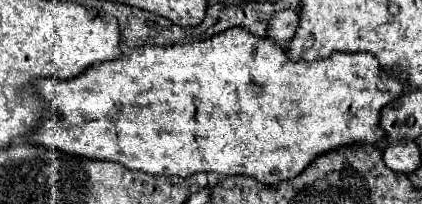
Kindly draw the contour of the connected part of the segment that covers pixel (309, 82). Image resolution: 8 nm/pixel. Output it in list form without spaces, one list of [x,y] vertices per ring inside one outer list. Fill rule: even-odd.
[[[242,26],[200,42],[142,46],[130,56],[94,64],[70,80],[40,78],[38,88],[48,104],[62,112],[62,118],[46,118],[42,128],[30,134],[32,144],[54,146],[84,158],[120,162],[130,170],[144,170],[154,176],[184,178],[196,172],[218,172],[222,176],[252,176],[264,184],[292,180],[314,158],[340,146],[382,142],[380,108],[406,90],[400,80],[380,72],[372,52],[336,52],[326,60],[298,62],[286,56],[282,44],[256,36]]]

